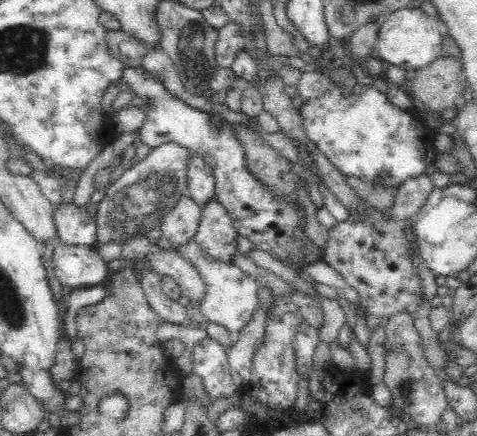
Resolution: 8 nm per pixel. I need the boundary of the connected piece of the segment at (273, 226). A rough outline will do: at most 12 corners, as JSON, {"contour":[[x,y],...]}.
{"contour":[[142,66],[123,81],[141,143],[190,152],[187,194],[215,195],[237,233],[305,266],[296,208],[246,170],[221,114],[172,97]]}

